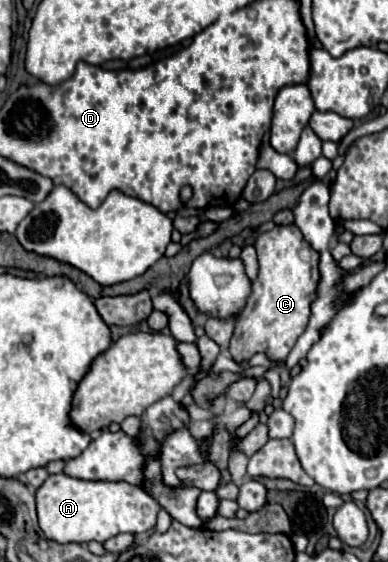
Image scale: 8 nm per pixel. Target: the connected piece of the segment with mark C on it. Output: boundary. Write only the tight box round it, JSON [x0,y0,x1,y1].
[230,226,318,364]

